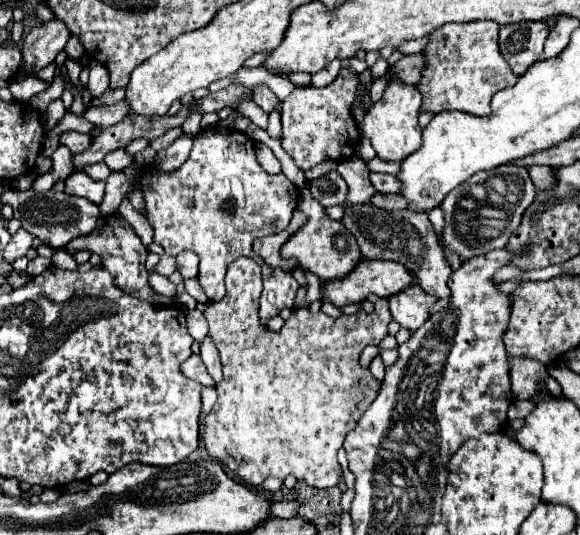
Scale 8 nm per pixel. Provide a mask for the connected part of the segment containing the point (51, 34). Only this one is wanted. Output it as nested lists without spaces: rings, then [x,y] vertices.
[[[52,19],[40,27],[34,27],[22,43],[22,67],[26,73],[34,75],[46,65],[50,65],[56,55],[64,49],[68,41],[68,29],[64,23]]]

